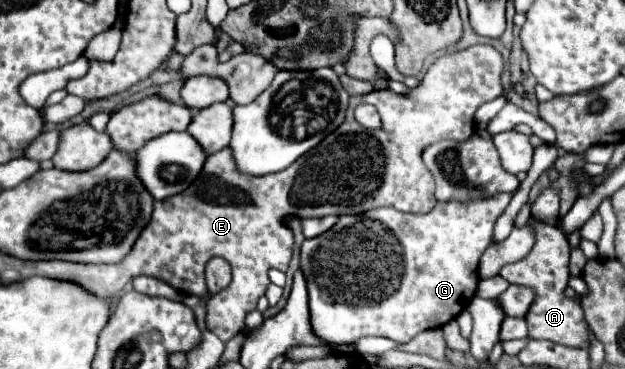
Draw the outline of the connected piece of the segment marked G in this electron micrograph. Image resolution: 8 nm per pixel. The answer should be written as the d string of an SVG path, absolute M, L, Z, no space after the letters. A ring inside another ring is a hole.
M500 193L468 204L438 202L434 210L424 216L398 212L394 208L376 208L358 216L340 216L328 232L304 240L300 250L300 270L308 284L314 334L328 344L350 344L360 336L384 336L406 344L418 332L444 326L456 318L476 294L480 282L480 256L490 246L496 220L506 210L511 197L509 193ZM374 222L388 226L392 234L374 234Z

